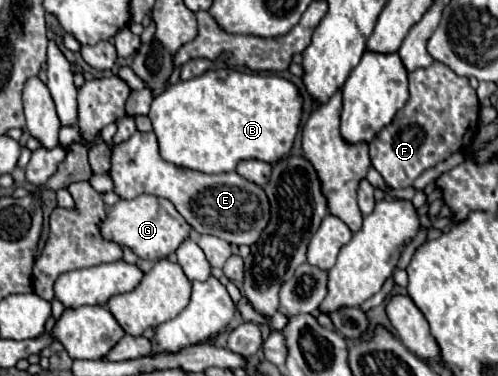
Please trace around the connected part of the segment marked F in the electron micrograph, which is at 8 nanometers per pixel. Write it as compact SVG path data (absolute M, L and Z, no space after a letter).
M435 61L431 67L409 73L409 101L395 115L393 123L369 143L371 163L391 189L405 189L427 169L469 147L479 127L477 121L477 93L471 89L467 77L459 77Z

